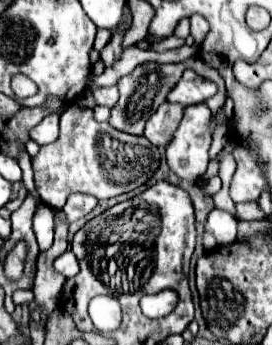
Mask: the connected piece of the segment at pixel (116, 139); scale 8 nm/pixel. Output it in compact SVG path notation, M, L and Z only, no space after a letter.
M67 105L61 113L61 135L55 143L43 145L33 157L35 187L45 205L61 209L71 193L89 193L97 199L109 199L143 185L159 167L159 149L145 137L135 137L113 129L109 123L97 123L89 107Z

